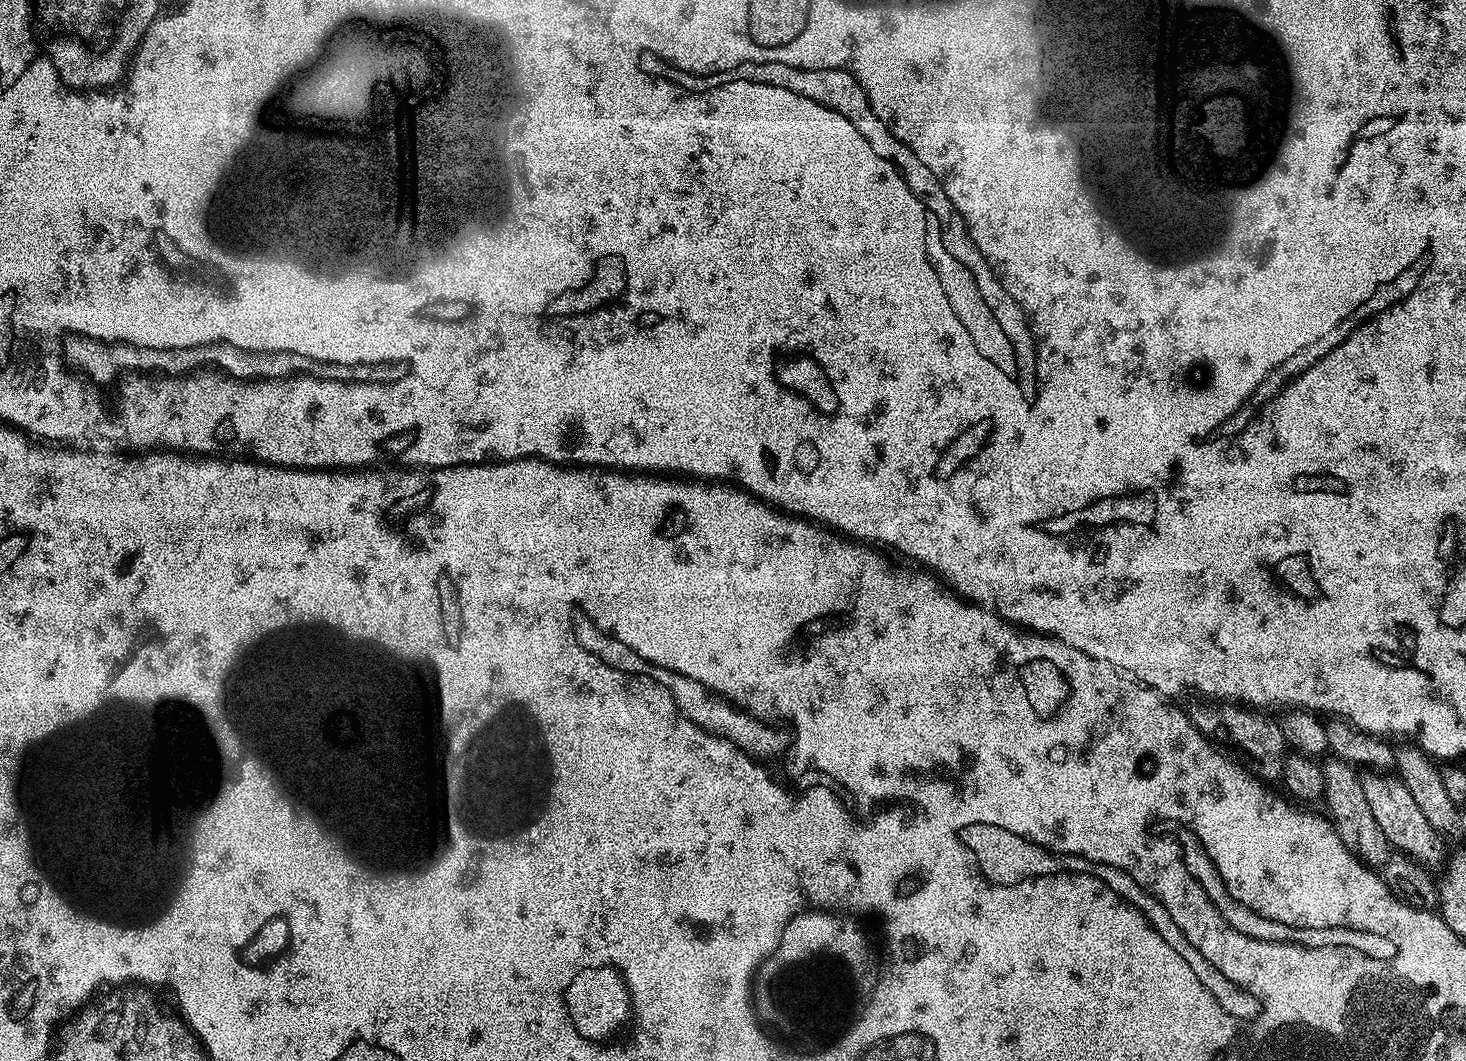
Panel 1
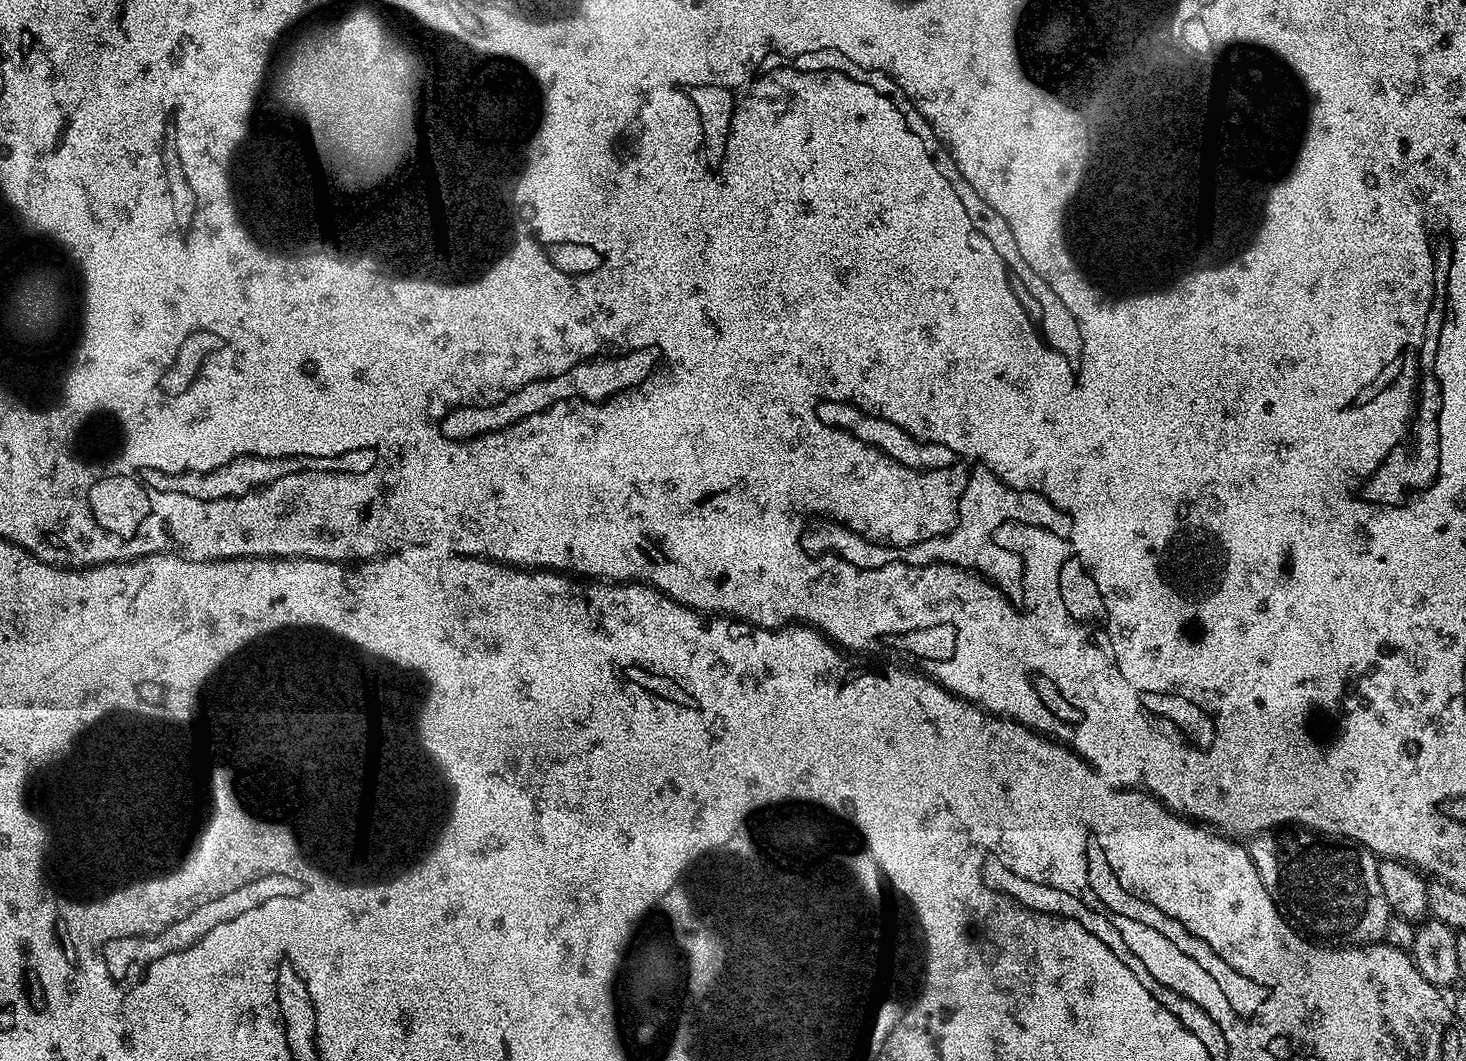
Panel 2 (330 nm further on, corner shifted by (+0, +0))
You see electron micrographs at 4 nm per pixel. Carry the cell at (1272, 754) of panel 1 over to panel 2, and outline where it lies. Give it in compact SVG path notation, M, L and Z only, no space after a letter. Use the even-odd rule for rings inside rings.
M1281 826L1260 832L1247 841L1246 847L1266 894L1271 896L1277 912L1297 932L1332 946L1359 946L1385 939L1390 909L1386 894L1382 894L1382 882L1378 882L1377 857L1367 848L1343 838L1325 838L1321 833L1299 826Z

